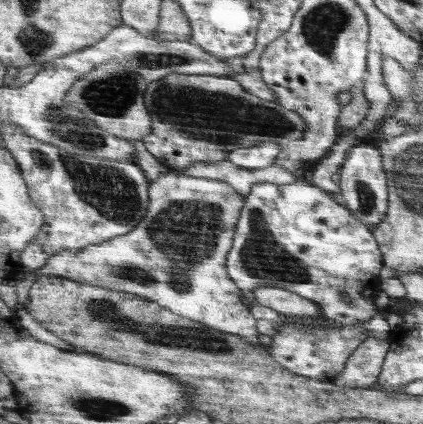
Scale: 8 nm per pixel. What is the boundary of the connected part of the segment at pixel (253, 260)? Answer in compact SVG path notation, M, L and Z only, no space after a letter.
M300 171L300 175L303 175L303 180L296 180L291 184L275 184L275 183L259 183L252 185L251 190L246 198L246 204L242 208L241 218L239 219L239 236L235 238L235 252L231 252L231 260L226 260L226 264L231 264L231 276L235 276L235 284L241 288L243 293L246 293L249 297L256 290L255 288L265 287L281 287L289 292L295 292L302 298L307 300L313 300L321 305L321 314L317 316L320 322L329 323L331 327L345 326L345 325L360 325L363 326L371 317L375 316L378 311L378 306L375 306L375 297L377 297L379 291L381 291L381 272L385 266L383 253L379 247L377 238L369 226L363 224L361 220L354 216L347 208L347 204L344 200L335 200L335 196L331 196L331 192L327 189L319 188L315 182L311 180L311 171Z

